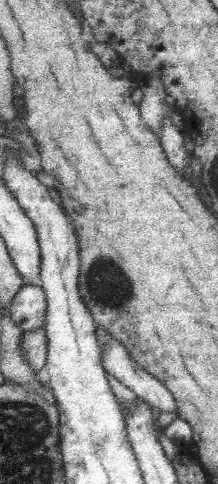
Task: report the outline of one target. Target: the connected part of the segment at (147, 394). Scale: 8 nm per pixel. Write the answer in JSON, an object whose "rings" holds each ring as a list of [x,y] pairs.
{"rings":[[[113,335],[112,341],[103,347],[102,358],[107,373],[119,378],[123,385],[132,389],[156,412],[178,413],[178,403],[173,392],[151,372],[145,371]]]}

